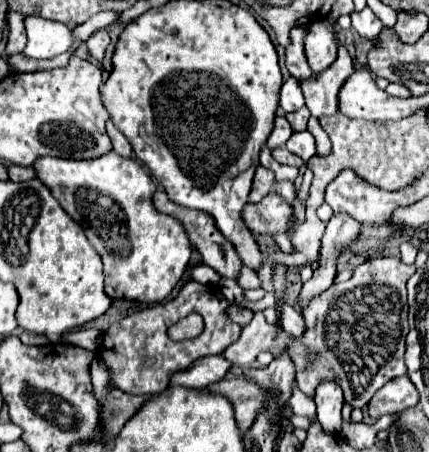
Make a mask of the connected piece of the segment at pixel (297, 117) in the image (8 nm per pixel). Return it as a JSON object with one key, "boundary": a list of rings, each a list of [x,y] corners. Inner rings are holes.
{"boundary":[[[302,107],[302,109],[294,111],[294,113],[286,113],[286,119],[288,119],[288,123],[292,125],[292,129],[294,129],[294,131],[306,131],[308,117],[310,117],[308,107]]]}

